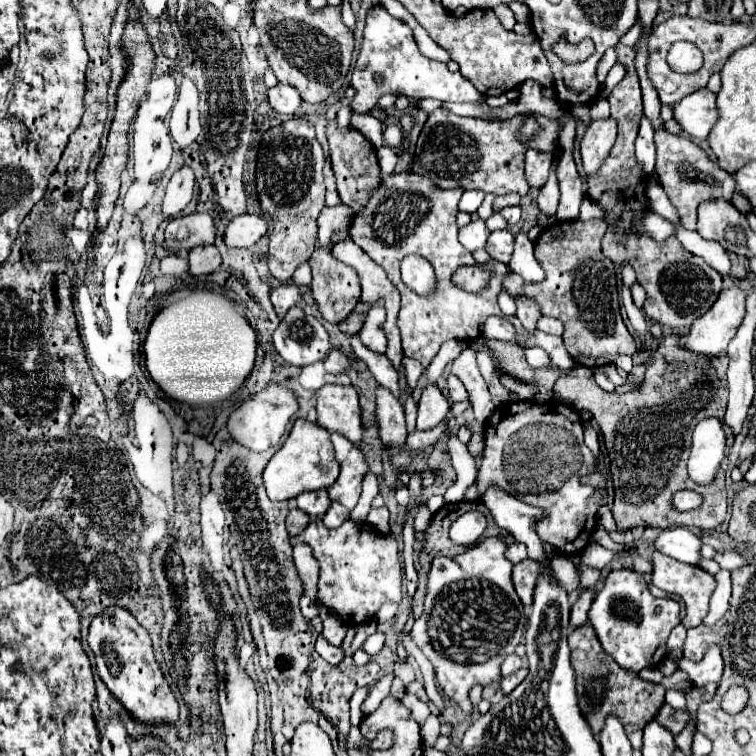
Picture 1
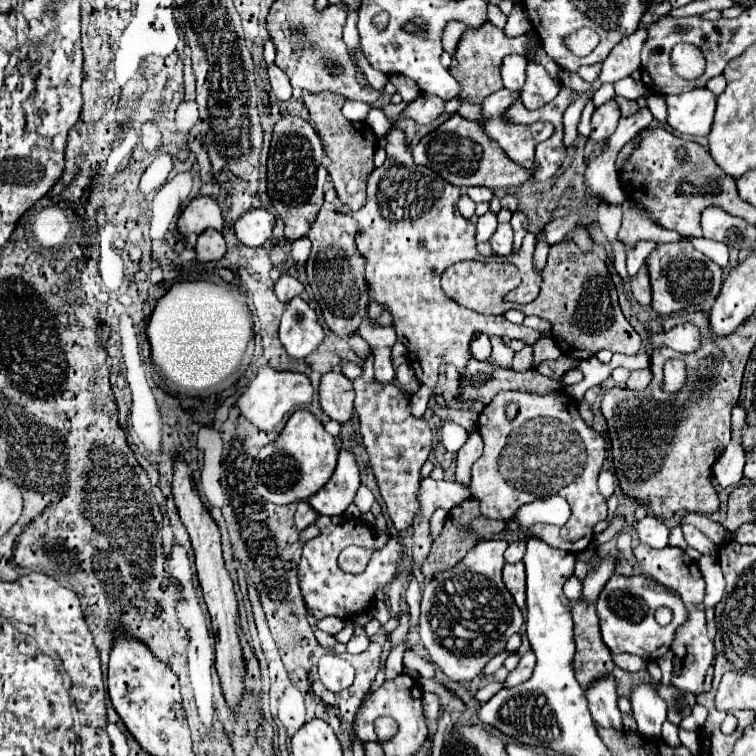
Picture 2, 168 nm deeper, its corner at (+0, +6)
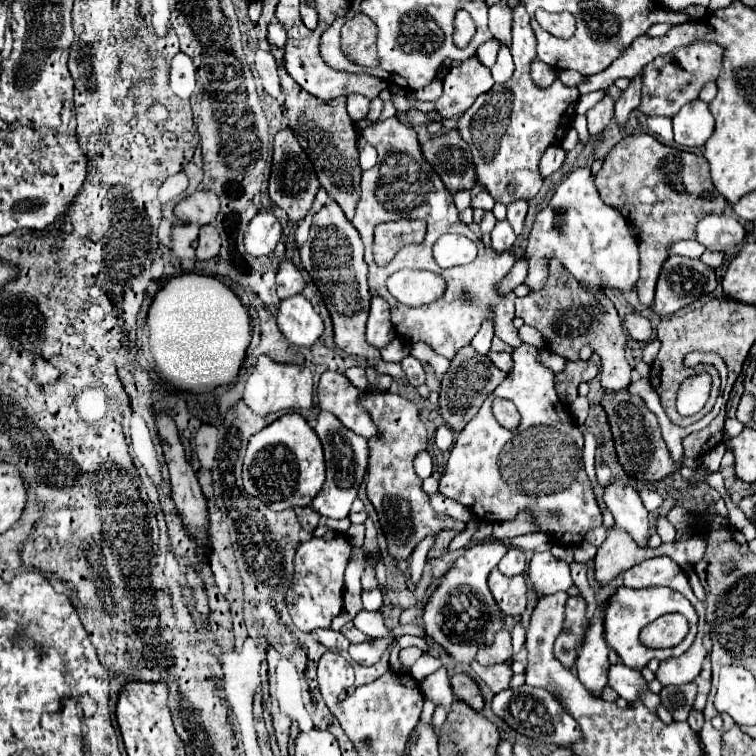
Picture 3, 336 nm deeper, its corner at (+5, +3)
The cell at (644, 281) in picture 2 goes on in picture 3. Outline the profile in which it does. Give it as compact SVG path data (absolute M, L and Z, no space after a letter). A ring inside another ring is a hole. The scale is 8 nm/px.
M648 133L628 135L614 145L596 175L596 187L606 205L618 209L626 221L640 227L640 279L636 281L636 293L646 307L654 301L658 271L668 257L666 247L682 239L696 239L696 223L704 215L720 215L728 207L728 201L712 185L710 165L704 155L662 145Z

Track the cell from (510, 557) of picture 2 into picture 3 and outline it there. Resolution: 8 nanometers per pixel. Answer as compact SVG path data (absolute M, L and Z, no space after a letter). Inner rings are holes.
M510 547L508 553L502 557L502 561L498 563L498 569L508 577L522 575L526 571L526 555L524 555L524 551L516 549L516 547Z

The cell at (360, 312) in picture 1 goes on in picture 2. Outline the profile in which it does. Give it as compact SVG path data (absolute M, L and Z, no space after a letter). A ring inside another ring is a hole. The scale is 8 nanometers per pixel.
M355 334L355 338L349 338L349 346L353 348L353 352L355 352L361 360L367 360L367 358L369 358L369 354L371 354L369 344L367 344L363 338L359 338L357 334Z

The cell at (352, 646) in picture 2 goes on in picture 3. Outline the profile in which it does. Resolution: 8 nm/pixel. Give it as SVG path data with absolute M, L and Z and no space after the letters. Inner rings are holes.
M394 635L384 637L384 639L376 639L372 645L368 645L368 643L350 645L348 653L350 653L350 657L352 657L354 661L358 661L358 663L362 663L362 665L372 665L372 663L376 663L376 661L382 657L384 649L390 647L392 641L394 641Z

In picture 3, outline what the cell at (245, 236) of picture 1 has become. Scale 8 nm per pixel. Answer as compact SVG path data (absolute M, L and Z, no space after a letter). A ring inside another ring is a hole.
M260 211L248 223L248 231L244 235L244 247L250 255L264 257L272 253L272 249L280 241L280 235L282 227L278 219L268 211Z

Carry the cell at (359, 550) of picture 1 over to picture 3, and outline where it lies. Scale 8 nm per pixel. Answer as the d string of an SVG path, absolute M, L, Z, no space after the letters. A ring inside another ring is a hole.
M328 531L324 537L312 537L298 547L294 557L294 579L286 599L290 617L298 629L330 629L332 619L344 605L344 569L350 561L350 553L350 541L338 531Z

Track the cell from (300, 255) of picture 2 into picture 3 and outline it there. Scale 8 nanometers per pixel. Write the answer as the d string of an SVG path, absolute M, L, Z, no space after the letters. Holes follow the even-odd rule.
M314 209L310 211L310 215L306 215L304 223L298 225L298 229L296 229L294 239L296 239L296 245L298 245L298 247L302 247L302 245L308 241L308 231L310 231L310 225L312 225L312 215L314 215Z

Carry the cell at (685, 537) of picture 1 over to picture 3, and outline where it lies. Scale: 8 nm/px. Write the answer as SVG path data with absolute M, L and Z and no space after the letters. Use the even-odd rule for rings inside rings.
M612 483L604 489L604 501L616 519L616 527L622 527L636 545L646 547L650 537L650 519L638 491L630 483Z

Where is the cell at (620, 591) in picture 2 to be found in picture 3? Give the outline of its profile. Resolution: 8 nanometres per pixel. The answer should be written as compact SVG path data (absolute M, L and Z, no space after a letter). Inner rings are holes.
M618 587L614 591L614 595L608 599L606 607L604 607L604 639L608 643L610 649L614 649L618 653L618 657L622 659L624 665L632 667L632 669L642 669L650 659L658 659L658 661L664 661L668 657L674 657L674 655L680 655L682 651L686 651L690 647L690 643L694 641L696 637L696 623L698 623L698 617L696 617L696 611L694 607L690 605L690 601L686 601L678 591L674 589L668 589L668 587L646 587L646 589L630 589L630 587ZM678 609L688 609L688 637L682 639L682 643L678 643L676 647L668 647L668 649L650 649L646 645L640 643L640 631L642 627L646 627L648 623L656 621L658 617L666 615L666 613L672 613L672 611L678 611Z

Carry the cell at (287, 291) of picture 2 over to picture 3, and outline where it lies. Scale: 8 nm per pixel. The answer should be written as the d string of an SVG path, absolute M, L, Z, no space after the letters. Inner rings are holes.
M280 263L278 275L276 275L276 285L278 285L278 297L288 299L292 295L302 293L304 279L302 279L300 271L292 263Z

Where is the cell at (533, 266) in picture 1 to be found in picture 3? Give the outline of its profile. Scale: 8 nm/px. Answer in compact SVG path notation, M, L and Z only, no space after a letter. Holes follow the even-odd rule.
M516 201L516 203L512 203L508 207L508 221L510 221L510 225L512 225L512 229L514 229L516 235L520 235L520 231L522 231L526 209L528 209L526 201Z

